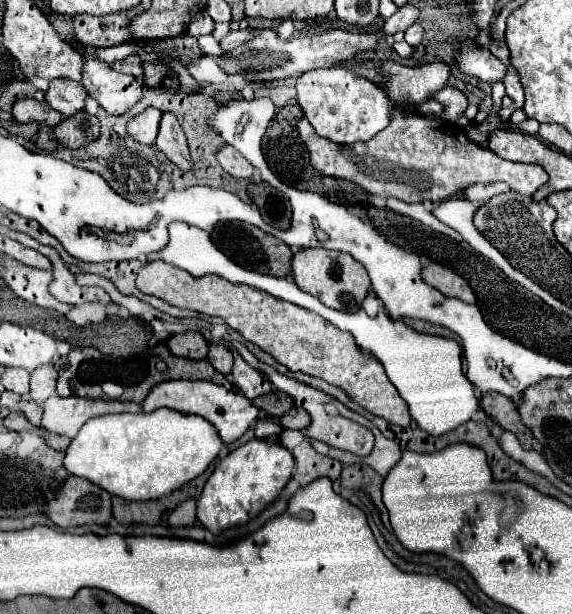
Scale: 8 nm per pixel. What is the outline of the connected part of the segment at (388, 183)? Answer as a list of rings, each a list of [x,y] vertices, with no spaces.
[[[371,61],[371,65],[379,67],[389,77],[387,87],[383,89],[387,91],[389,99],[399,103],[399,111],[393,115],[393,123],[387,129],[367,141],[369,147],[363,147],[361,151],[361,143],[339,145],[321,139],[307,119],[297,121],[299,137],[311,153],[311,165],[323,175],[353,181],[373,195],[397,197],[405,203],[439,203],[447,197],[457,195],[467,185],[497,181],[506,182],[513,191],[523,195],[533,195],[547,181],[547,173],[541,165],[501,159],[493,151],[471,143],[461,131],[451,131],[447,123],[433,123],[433,119],[415,113],[419,101],[427,101],[429,93],[435,93],[445,87],[447,67],[435,63],[421,67],[405,67],[393,61]]]

